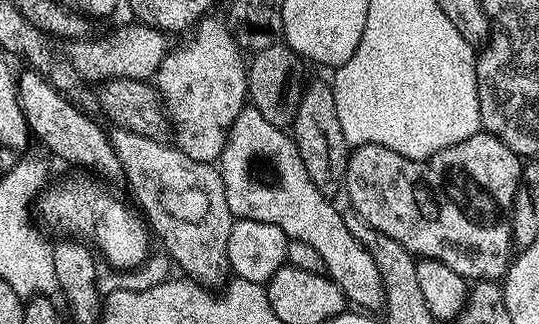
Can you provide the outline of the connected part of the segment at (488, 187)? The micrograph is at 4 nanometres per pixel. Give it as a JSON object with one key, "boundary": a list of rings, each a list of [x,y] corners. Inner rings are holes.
{"boundary":[[[481,131],[470,135],[470,139],[462,139],[462,143],[454,143],[454,147],[438,151],[426,161],[406,159],[398,151],[390,151],[390,147],[357,145],[348,154],[344,189],[354,212],[362,215],[370,227],[378,227],[382,235],[402,243],[413,258],[438,259],[472,283],[481,279],[499,282],[514,256],[512,204],[521,172],[521,158],[506,143]]]}

